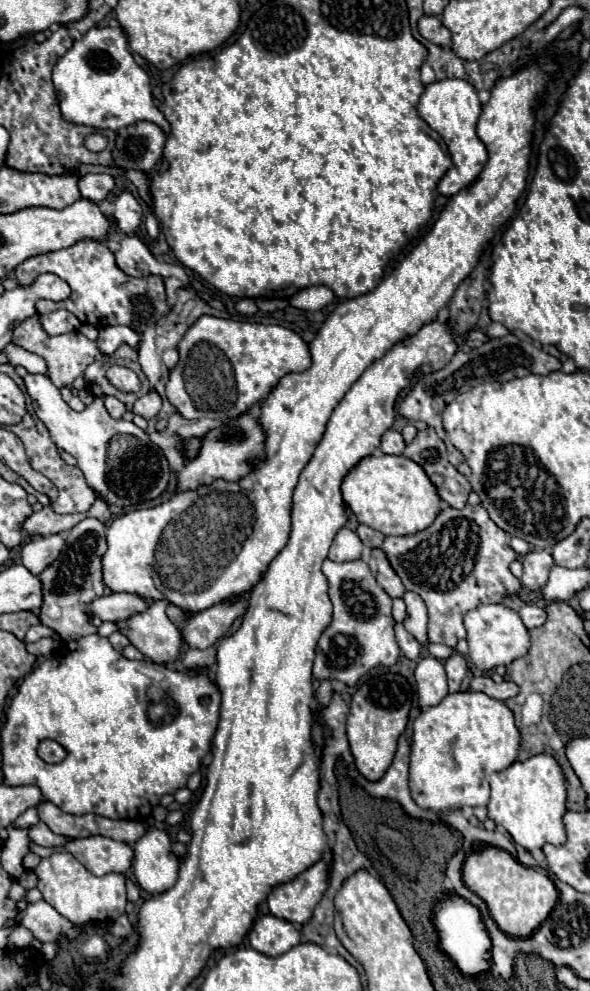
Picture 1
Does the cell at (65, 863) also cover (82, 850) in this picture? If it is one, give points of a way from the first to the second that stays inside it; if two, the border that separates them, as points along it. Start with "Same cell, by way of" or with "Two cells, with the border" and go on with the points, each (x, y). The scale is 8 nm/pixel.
Two cells, with the border (41, 858), (47, 858), (47, 856), (51, 856), (55, 852), (70, 852), (95, 876), (104, 876), (111, 872), (124, 874)

